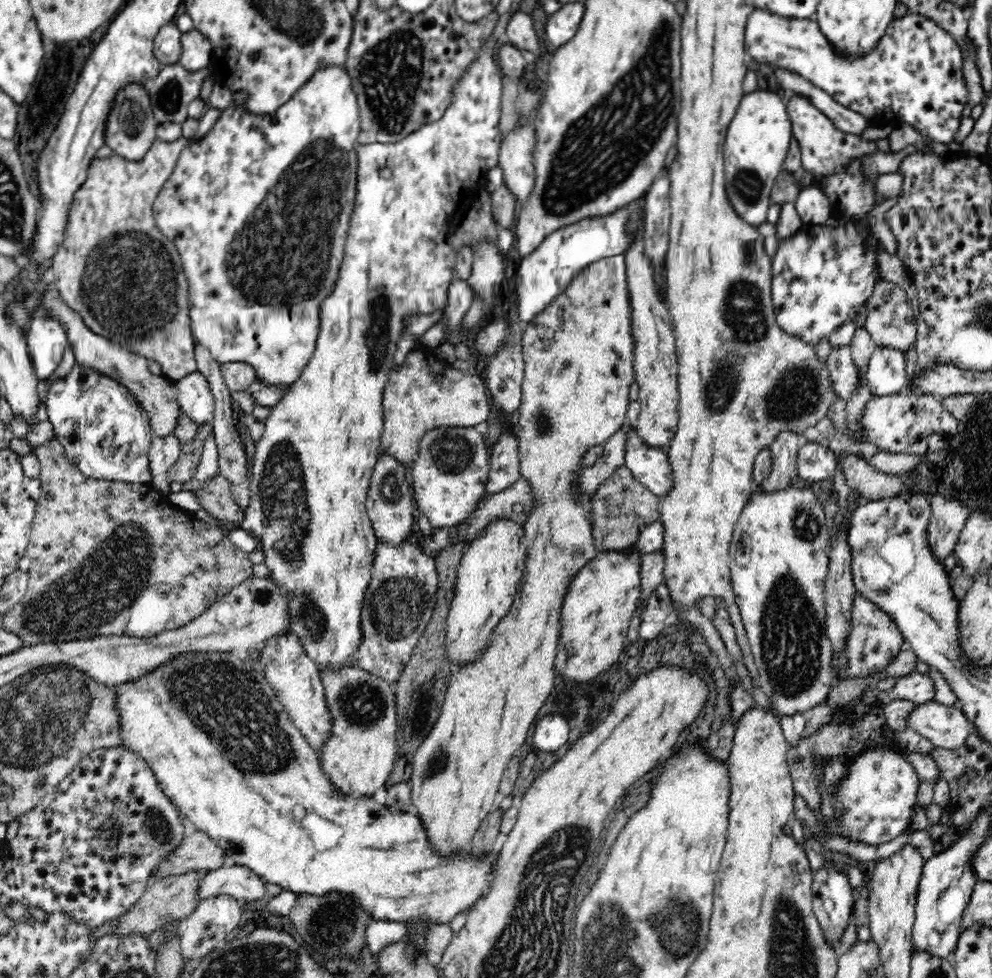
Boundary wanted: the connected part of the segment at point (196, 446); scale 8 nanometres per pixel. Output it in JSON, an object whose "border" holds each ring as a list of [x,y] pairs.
{"border":[[[213,421],[205,422],[197,425],[196,434],[189,440],[188,443],[181,443],[181,453],[178,460],[166,471],[166,480],[168,484],[172,482],[185,483],[189,480],[193,481],[193,476],[200,464],[204,442],[206,438],[213,434]]]}

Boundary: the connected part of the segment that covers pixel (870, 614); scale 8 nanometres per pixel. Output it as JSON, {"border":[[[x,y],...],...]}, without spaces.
{"border":[[[860,593],[854,595],[854,604],[850,609],[850,634],[844,645],[846,666],[837,672],[838,681],[866,678],[884,672],[902,650],[905,638],[896,622],[878,604],[873,604]]]}

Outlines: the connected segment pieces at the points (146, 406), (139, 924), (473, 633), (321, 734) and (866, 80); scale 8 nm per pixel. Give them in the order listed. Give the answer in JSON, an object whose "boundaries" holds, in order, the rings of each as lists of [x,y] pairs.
{"boundaries":[[[[52,282],[46,284],[46,298],[44,306],[39,313],[48,313],[58,317],[64,327],[68,342],[73,346],[76,362],[89,366],[94,370],[102,371],[110,378],[123,384],[139,402],[139,405],[147,412],[149,425],[154,437],[174,435],[178,428],[178,416],[181,408],[178,402],[178,392],[171,379],[167,376],[156,376],[148,368],[147,358],[134,354],[122,348],[111,339],[94,334],[84,323],[79,314],[76,314],[59,296],[57,288]]],[[[196,870],[196,872],[151,882],[145,892],[142,893],[142,896],[132,905],[132,908],[129,908],[128,912],[120,917],[121,923],[119,928],[113,934],[142,933],[142,936],[146,936],[157,930],[160,923],[168,919],[185,920],[198,908],[198,904],[201,902],[200,897],[198,897],[198,890],[200,890],[202,880],[208,874],[208,870]]],[[[494,517],[463,549],[448,614],[446,651],[451,665],[470,662],[480,656],[498,622],[510,612],[524,575],[524,537],[522,523],[508,517]]],[[[284,633],[280,637],[274,636],[266,640],[260,652],[259,668],[288,713],[290,722],[319,754],[326,746],[328,738],[332,737],[334,724],[326,702],[324,683],[316,664],[304,655],[302,647],[293,634]]],[[[754,8],[746,24],[746,54],[748,58],[766,64],[778,65],[797,72],[816,88],[823,90],[840,107],[854,111],[866,119],[873,128],[910,127],[924,139],[951,146],[956,142],[963,120],[964,106],[968,104],[968,81],[964,75],[964,53],[960,43],[950,31],[942,28],[926,14],[910,10],[901,17],[894,17],[886,32],[874,43],[873,49],[854,59],[836,51],[826,34],[822,33],[818,21],[810,19],[788,19],[772,14],[766,9]]]]}

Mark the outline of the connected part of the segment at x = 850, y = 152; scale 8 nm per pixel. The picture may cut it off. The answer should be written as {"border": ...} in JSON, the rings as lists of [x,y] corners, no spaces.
{"border":[[[795,96],[786,102],[787,114],[789,115],[793,137],[798,140],[801,149],[801,166],[816,179],[840,175],[848,171],[852,160],[856,160],[864,154],[876,152],[876,142],[862,141],[858,135],[847,134],[832,125],[822,112],[816,110],[809,100],[801,96]]]}

